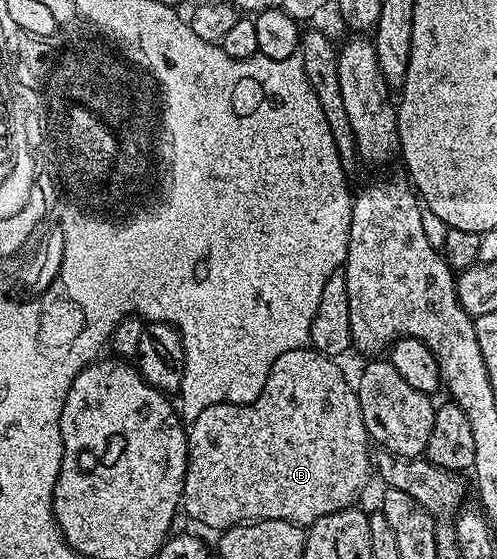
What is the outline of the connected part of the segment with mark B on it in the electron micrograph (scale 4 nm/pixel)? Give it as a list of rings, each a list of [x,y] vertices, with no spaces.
[[[311,346],[290,349],[290,353],[282,353],[278,361],[270,369],[270,377],[266,377],[266,385],[262,393],[249,403],[219,403],[210,405],[210,409],[202,409],[198,417],[190,424],[188,431],[188,468],[184,474],[184,493],[182,496],[183,514],[197,519],[204,527],[216,527],[215,529],[227,529],[257,519],[277,519],[278,521],[290,521],[297,523],[299,527],[307,528],[318,517],[326,517],[335,511],[343,511],[345,507],[353,506],[368,479],[368,470],[374,467],[374,459],[368,456],[370,440],[368,430],[362,417],[360,402],[356,396],[356,388],[346,376],[340,372],[340,367],[335,358],[322,354],[321,351]]]

